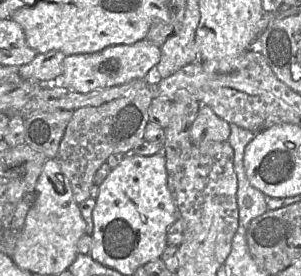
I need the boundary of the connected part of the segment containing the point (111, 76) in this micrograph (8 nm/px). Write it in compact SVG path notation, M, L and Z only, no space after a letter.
M147 39L131 45L108 46L95 53L73 54L64 58L63 73L58 82L69 90L89 93L96 89L121 85L131 80L147 79L155 71L160 57L161 48Z

